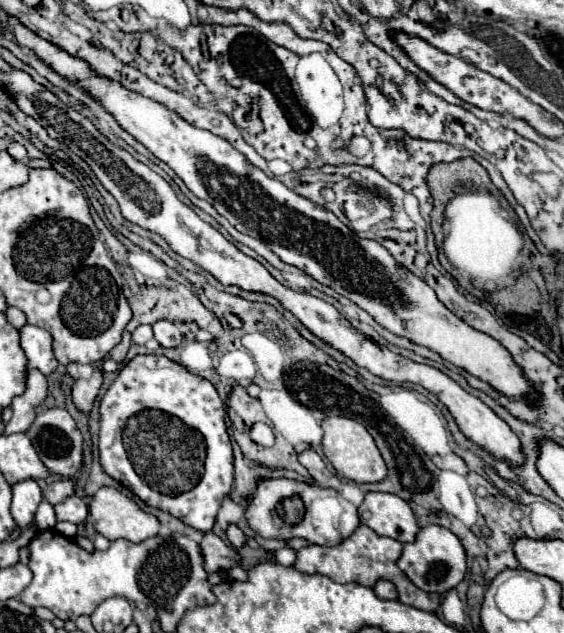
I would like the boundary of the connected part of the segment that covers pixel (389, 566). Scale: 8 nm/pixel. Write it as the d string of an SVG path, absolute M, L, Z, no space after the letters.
M361 525L351 537L347 537L343 543L335 545L335 547L305 547L297 553L297 561L295 567L303 573L321 573L329 579L333 579L335 583L347 583L347 581L359 581L365 587L373 587L377 579L387 579L391 581L397 591L401 591L401 595L405 595L405 603L413 605L417 609L423 611L435 611L439 607L439 593L427 593L423 589L419 589L417 585L413 585L407 575L403 575L403 571L397 567L397 559L401 555L403 545L395 539L389 537L381 537L377 535L373 529Z

